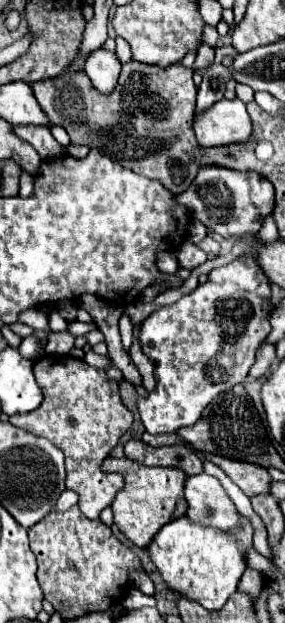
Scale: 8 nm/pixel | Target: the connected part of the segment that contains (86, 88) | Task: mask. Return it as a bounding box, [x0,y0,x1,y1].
[32,60,214,194]

